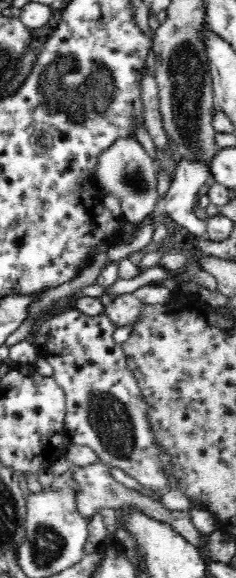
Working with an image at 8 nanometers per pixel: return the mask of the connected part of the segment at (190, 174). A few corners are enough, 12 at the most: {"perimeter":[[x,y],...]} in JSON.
{"perimeter":[[180,161],[175,177],[147,216],[205,236],[196,218],[198,190],[212,181],[210,164]]}

